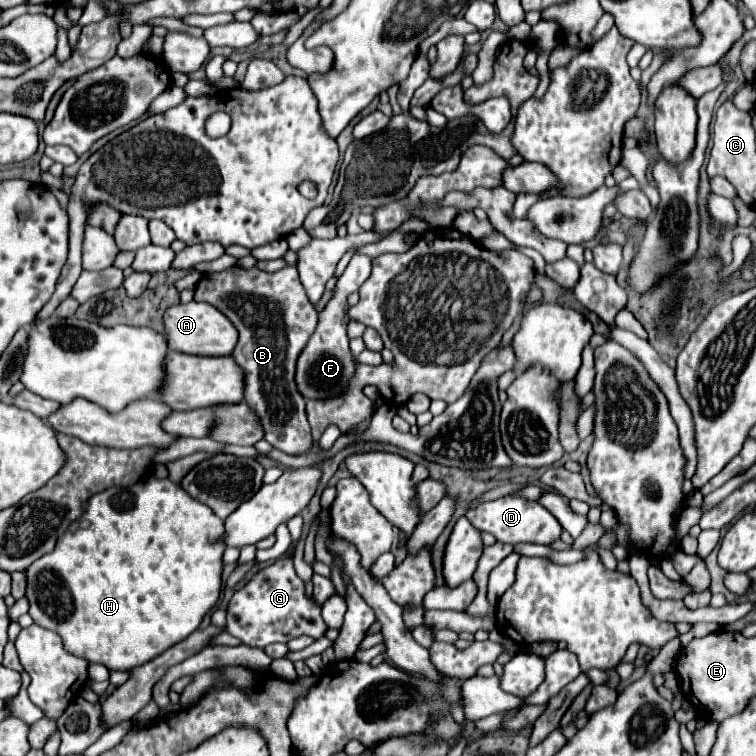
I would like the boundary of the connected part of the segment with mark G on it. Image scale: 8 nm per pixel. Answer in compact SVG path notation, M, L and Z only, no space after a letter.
M280 557L254 573L246 585L234 593L228 605L226 631L250 647L264 649L270 643L288 643L292 637L300 637L300 633L320 639L326 629L328 625L324 625L320 605L304 595L304 581L296 575L294 563L288 557Z

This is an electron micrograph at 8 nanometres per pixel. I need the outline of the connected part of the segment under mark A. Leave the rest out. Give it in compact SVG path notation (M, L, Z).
M178 303L164 311L164 335L168 347L188 355L230 355L236 345L236 327L210 303Z

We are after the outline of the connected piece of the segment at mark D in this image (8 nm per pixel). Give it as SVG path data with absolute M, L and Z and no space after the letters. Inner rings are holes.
M500 497L488 503L480 503L476 509L470 509L466 513L466 519L480 531L488 531L492 533L498 541L502 543L540 543L540 545L548 545L552 541L556 541L560 537L560 523L556 521L556 517L552 517L552 513L548 509L544 509L542 505L538 505L538 501L528 501L524 497Z

